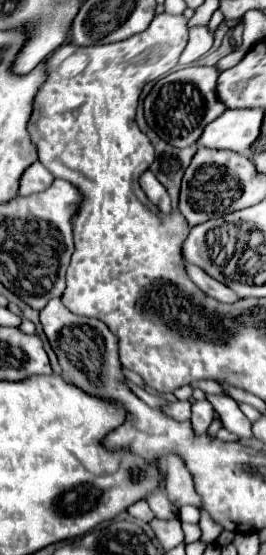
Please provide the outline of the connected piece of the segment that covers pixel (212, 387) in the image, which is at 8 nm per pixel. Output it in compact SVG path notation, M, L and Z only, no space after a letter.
M201 380L195 386L200 388L206 394L227 395L223 388L221 387L221 385L213 380Z

